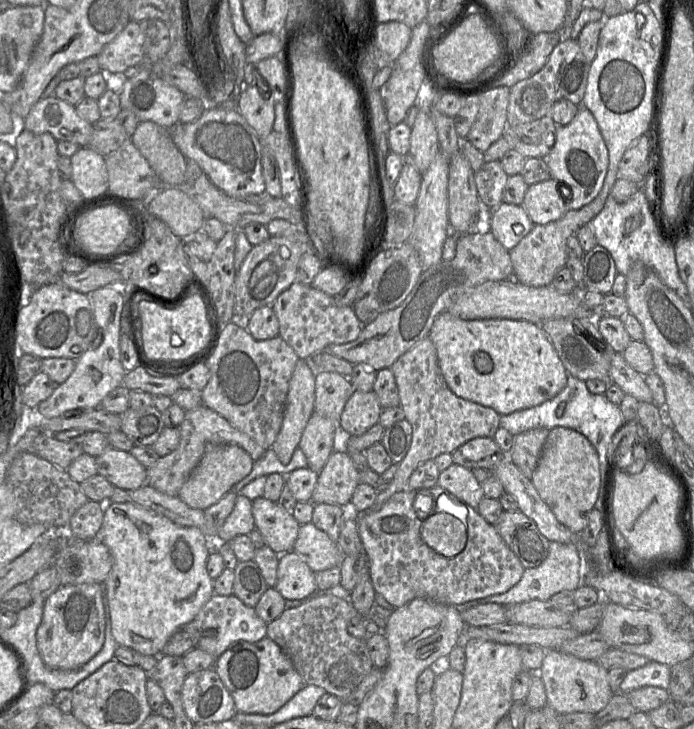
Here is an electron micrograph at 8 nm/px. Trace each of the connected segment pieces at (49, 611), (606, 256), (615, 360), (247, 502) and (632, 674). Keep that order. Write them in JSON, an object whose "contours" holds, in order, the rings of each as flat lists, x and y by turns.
{"contours":[[[103,584,61,586,44,601,42,620,36,631,38,653,49,668,77,669,101,650,104,631]],[[597,244,586,252,582,264,584,267,584,287,587,290,604,295,611,292,617,272,616,264,610,252]],[[622,353,612,354,610,379,625,394,633,396,638,402,653,402,652,392,646,385,644,376,629,366]],[[238,494,234,509,225,519,217,533,217,542,230,542,235,536,247,535,255,529,252,514,252,501,244,495]],[[650,661,645,666,628,671,618,692,628,694,633,690,646,686,655,686,668,690,670,676,670,666]]]}

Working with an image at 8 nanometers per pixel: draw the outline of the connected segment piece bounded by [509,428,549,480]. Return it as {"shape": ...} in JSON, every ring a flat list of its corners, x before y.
{"shape":[[536,428,514,436,513,446,509,452,509,459,530,480,548,434,548,429]]}

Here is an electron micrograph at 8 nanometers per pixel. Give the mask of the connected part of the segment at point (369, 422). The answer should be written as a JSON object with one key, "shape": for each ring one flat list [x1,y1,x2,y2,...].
{"shape":[[355,390,345,404,339,425,349,435,362,435,379,422,383,408,373,391]]}

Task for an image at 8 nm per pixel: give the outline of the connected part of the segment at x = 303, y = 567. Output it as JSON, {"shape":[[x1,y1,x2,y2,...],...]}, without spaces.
{"shape":[[294,551,285,553,277,568,274,587,286,600,310,599,317,589,315,572]]}

